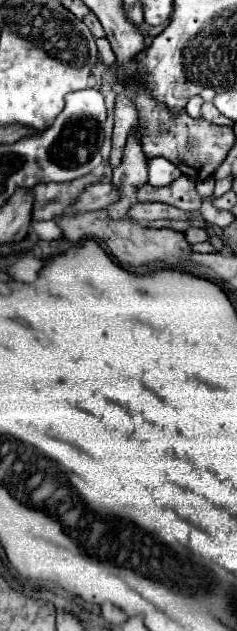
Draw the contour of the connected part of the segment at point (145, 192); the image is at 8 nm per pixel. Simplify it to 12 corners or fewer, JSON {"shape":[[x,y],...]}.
{"shape":[[181,175],[165,187],[145,183],[139,201],[161,201],[183,211],[203,203],[196,181]]}

